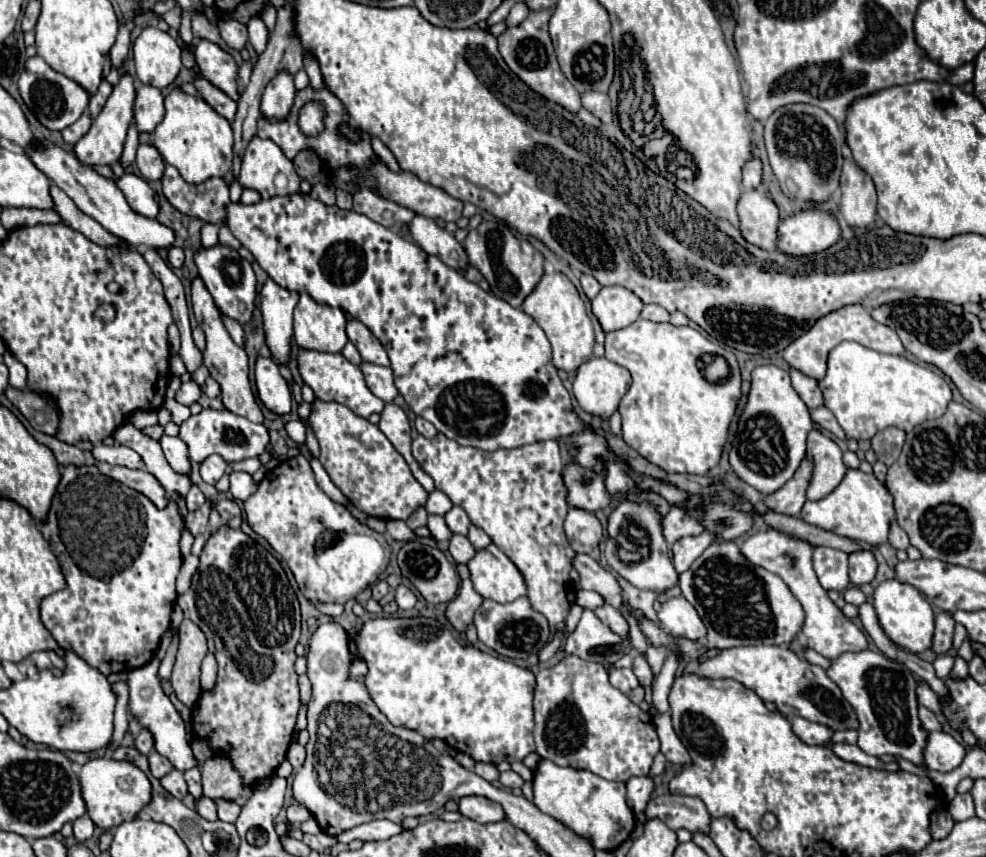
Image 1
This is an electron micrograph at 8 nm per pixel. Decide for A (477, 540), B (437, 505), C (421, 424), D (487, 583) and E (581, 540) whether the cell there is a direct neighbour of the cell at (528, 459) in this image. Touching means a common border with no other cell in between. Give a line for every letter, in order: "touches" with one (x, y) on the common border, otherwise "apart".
A: touches (484, 531)
B: touches (446, 495)
C: touches (428, 437)
D: touches (512, 563)
E: touches (565, 533)

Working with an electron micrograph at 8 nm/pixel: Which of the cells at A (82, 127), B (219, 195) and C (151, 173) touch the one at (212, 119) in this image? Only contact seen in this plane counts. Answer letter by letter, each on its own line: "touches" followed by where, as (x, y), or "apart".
A: apart
B: touches (189, 181)
C: touches (159, 153)

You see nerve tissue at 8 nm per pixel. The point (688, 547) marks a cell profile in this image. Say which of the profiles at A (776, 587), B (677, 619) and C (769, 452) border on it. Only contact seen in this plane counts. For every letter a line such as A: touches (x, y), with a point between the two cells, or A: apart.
A: touches (698, 556)
B: apart
C: apart

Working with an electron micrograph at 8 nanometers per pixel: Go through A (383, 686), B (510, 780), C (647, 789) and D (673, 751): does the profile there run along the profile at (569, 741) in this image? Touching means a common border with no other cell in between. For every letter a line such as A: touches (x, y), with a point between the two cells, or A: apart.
A: touches (533, 711)
B: apart
C: touches (636, 776)
D: touches (656, 733)

